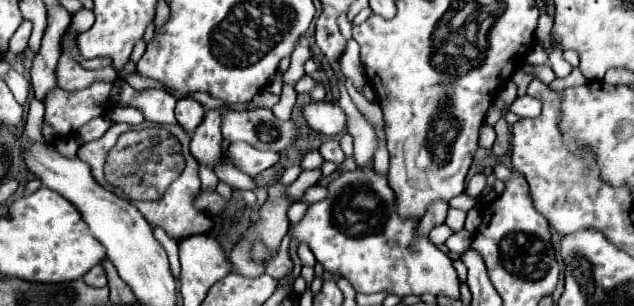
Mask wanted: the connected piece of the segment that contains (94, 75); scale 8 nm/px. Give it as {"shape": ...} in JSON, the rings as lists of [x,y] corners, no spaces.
{"shape":[[[66,50],[60,56],[60,66],[56,72],[58,72],[58,84],[62,90],[68,90],[68,92],[84,90],[98,80],[110,82],[110,84],[116,82],[118,74],[112,66],[98,68],[98,70],[86,70],[74,60],[74,54],[76,54],[76,50]]]}

